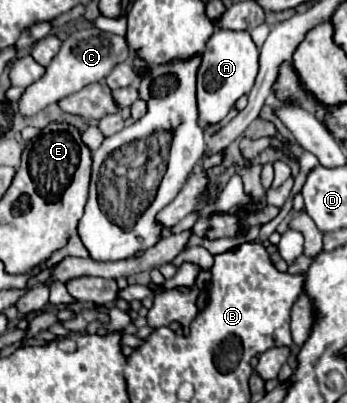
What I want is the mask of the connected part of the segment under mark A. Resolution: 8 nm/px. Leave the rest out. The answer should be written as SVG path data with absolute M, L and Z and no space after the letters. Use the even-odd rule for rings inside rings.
M218 28L208 40L206 50L202 52L202 66L198 70L198 124L222 120L234 102L248 94L254 86L258 74L258 50L248 32L234 32Z

